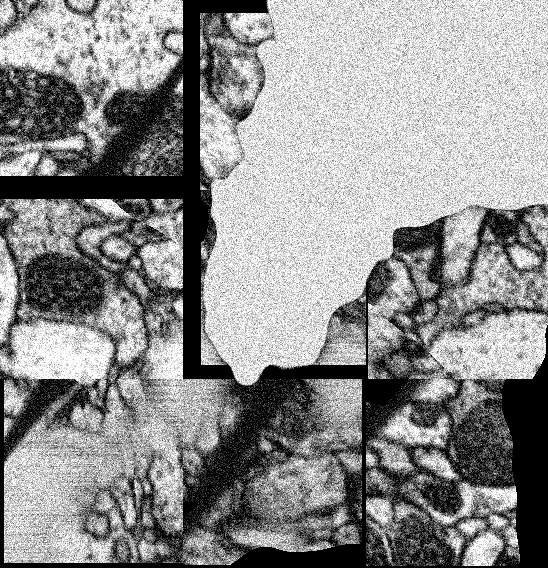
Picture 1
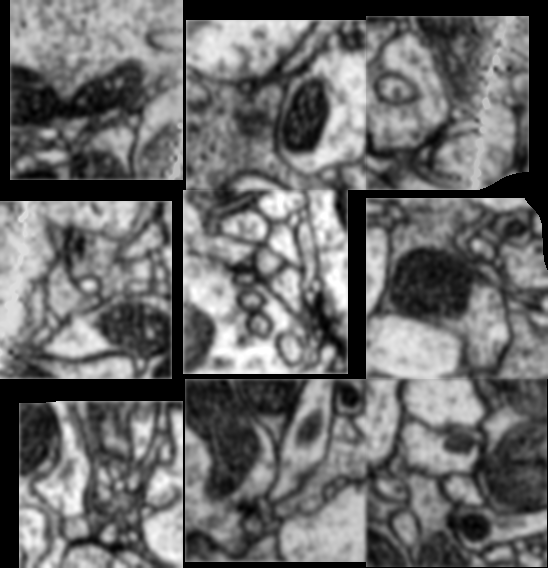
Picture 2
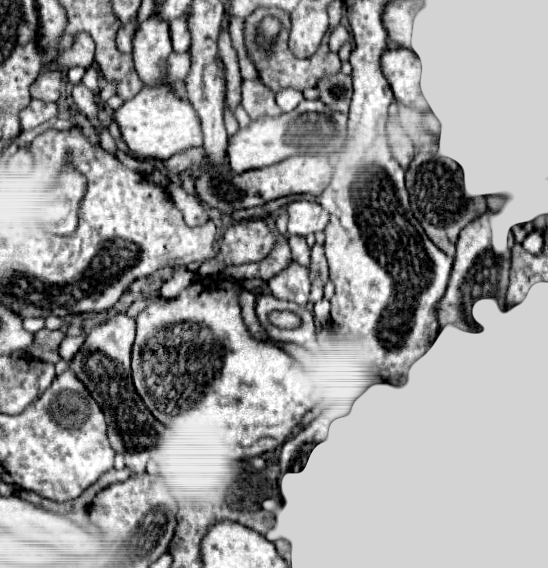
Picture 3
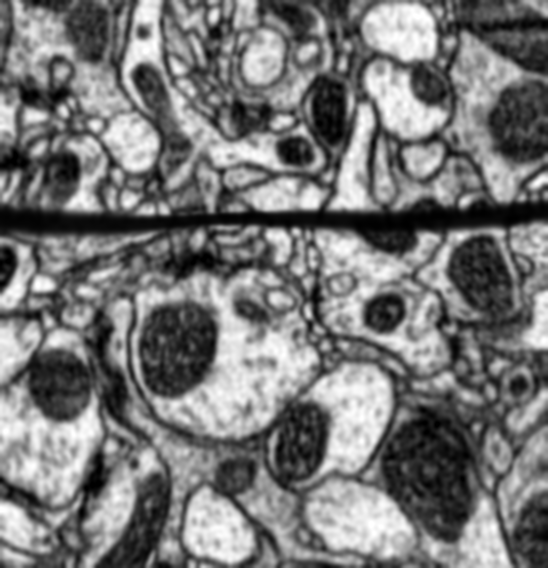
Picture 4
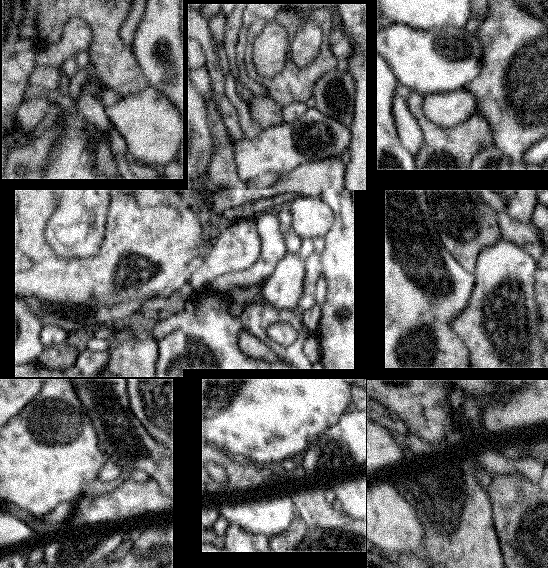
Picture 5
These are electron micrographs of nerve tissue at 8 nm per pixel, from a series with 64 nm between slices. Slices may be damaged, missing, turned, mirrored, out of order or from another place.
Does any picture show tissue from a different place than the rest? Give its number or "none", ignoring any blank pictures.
none

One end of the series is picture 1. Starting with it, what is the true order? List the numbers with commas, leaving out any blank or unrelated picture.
1, 2, 3, 5, 4

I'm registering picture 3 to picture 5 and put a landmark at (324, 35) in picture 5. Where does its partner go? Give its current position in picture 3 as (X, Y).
(328, 27)

